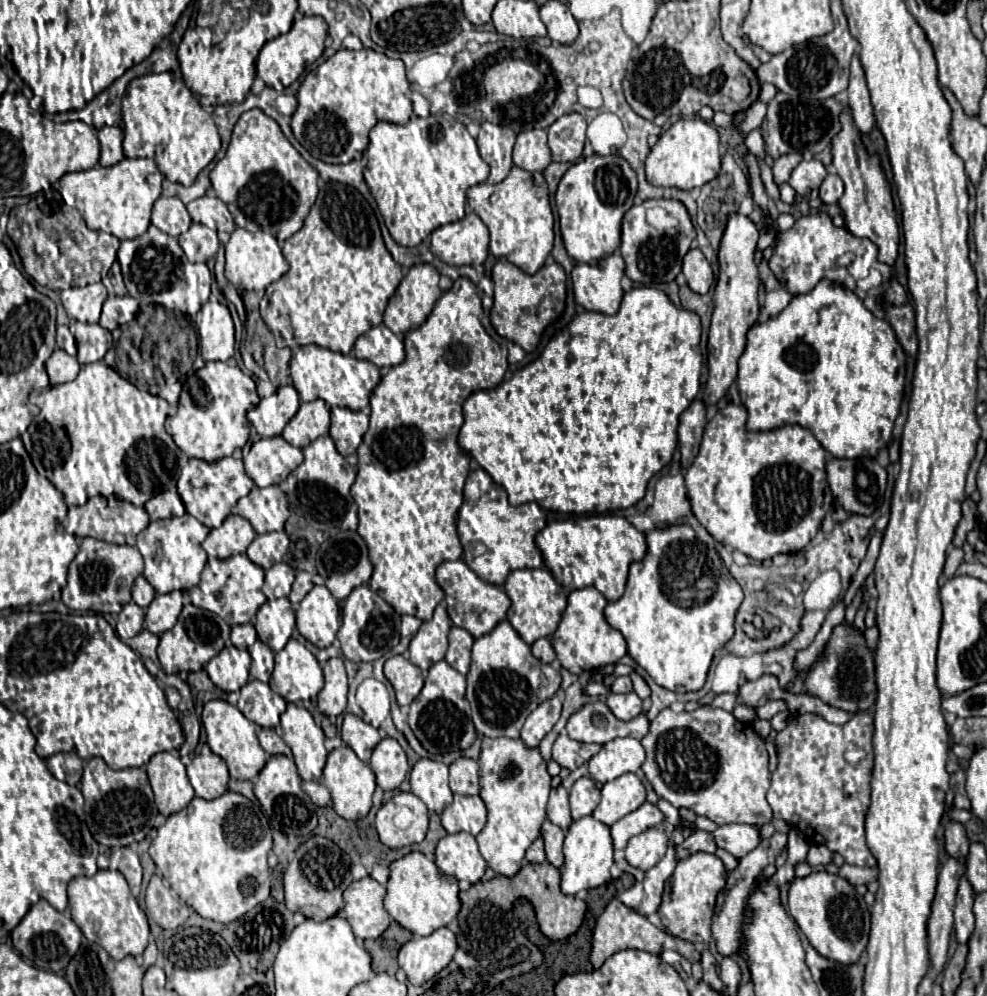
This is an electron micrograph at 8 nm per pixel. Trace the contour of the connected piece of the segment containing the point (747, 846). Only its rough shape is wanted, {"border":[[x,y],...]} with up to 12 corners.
{"border":[[725,824],[711,832],[737,860],[759,842],[759,828]]}

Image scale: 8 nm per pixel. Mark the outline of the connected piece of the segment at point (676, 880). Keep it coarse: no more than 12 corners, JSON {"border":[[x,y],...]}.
{"border":[[715,854],[679,860],[659,916],[673,936],[711,942],[727,870]]}

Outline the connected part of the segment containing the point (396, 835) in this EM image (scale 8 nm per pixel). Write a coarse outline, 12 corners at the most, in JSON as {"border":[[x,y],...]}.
{"border":[[397,792],[375,818],[391,850],[423,842],[427,806]]}

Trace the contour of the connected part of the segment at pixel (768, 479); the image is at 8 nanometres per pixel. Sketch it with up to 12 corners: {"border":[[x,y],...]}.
{"border":[[727,404],[685,472],[695,518],[763,562],[835,498],[807,428]]}

